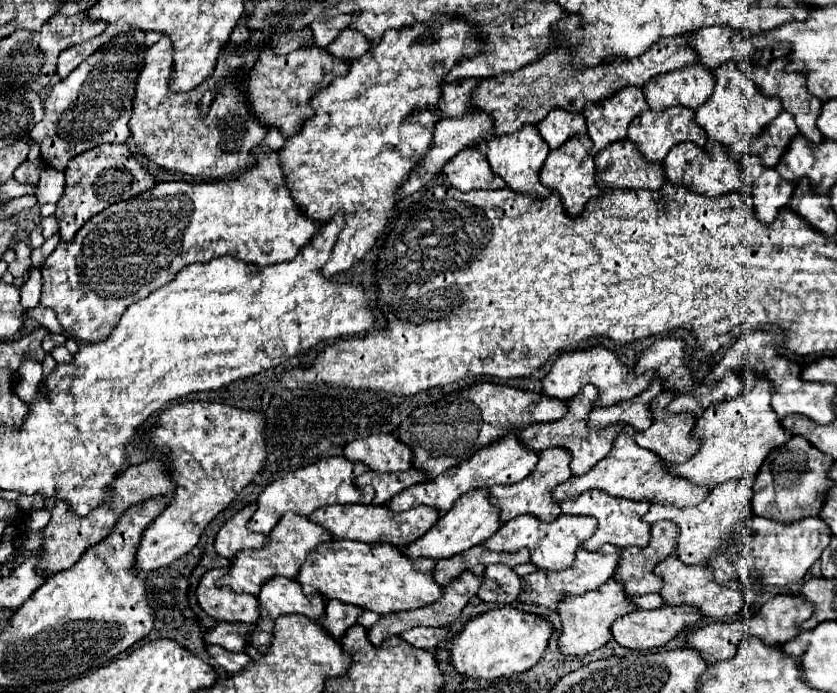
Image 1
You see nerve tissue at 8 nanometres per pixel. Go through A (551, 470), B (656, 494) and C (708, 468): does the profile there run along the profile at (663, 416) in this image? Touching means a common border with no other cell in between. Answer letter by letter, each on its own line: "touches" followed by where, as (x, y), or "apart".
A: apart
B: touches (650, 450)
C: touches (696, 440)

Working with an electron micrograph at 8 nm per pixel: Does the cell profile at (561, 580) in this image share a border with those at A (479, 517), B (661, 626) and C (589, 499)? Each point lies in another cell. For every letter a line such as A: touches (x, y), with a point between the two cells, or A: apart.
A: apart
B: apart
C: touches (600, 547)

